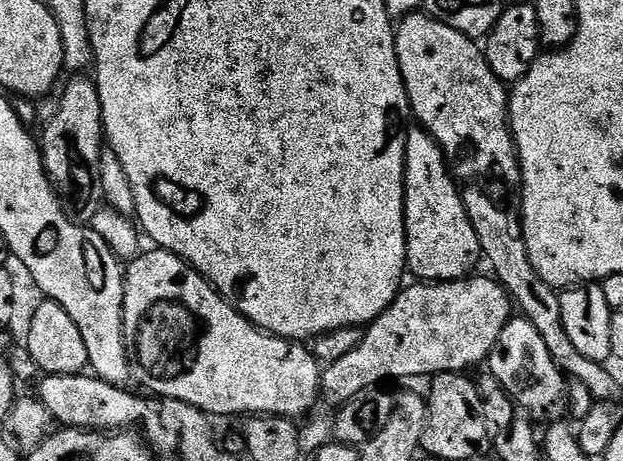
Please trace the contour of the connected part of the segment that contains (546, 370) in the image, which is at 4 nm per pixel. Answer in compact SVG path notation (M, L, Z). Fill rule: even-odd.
M523 316L510 318L503 333L496 341L496 346L489 354L487 367L489 366L494 378L503 386L509 394L521 394L520 406L526 413L536 414L541 412L546 422L557 422L567 412L567 388L566 375L551 358L547 344L536 331L535 326Z

